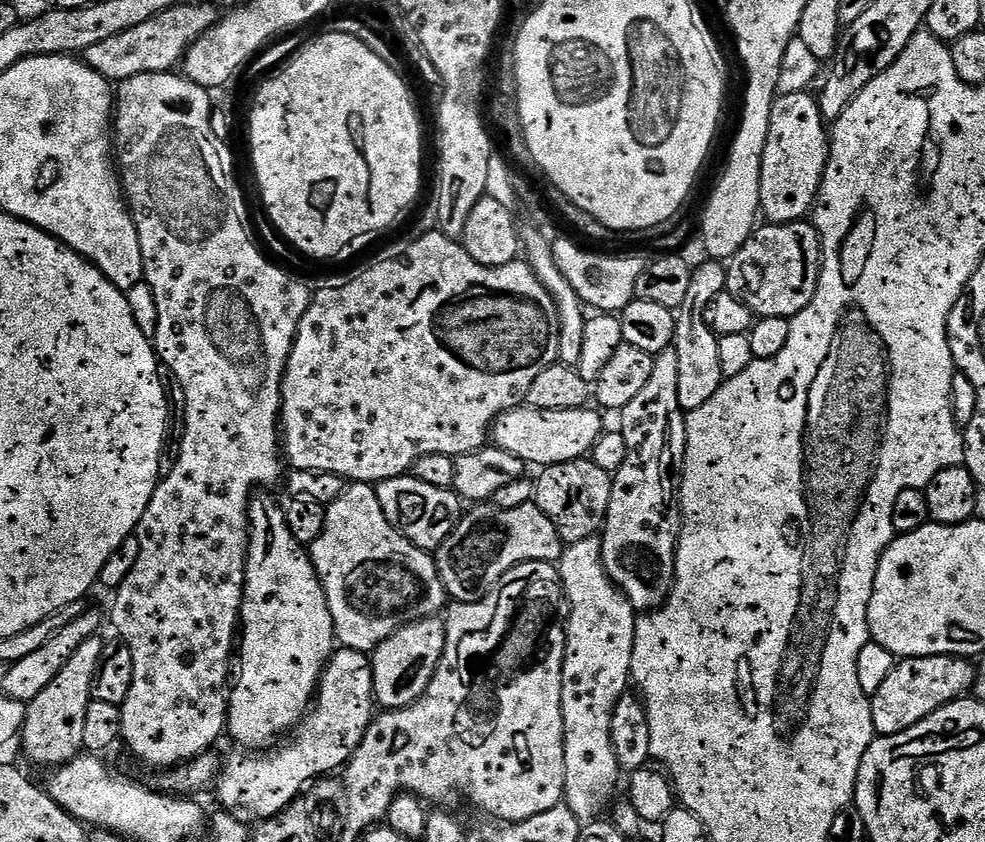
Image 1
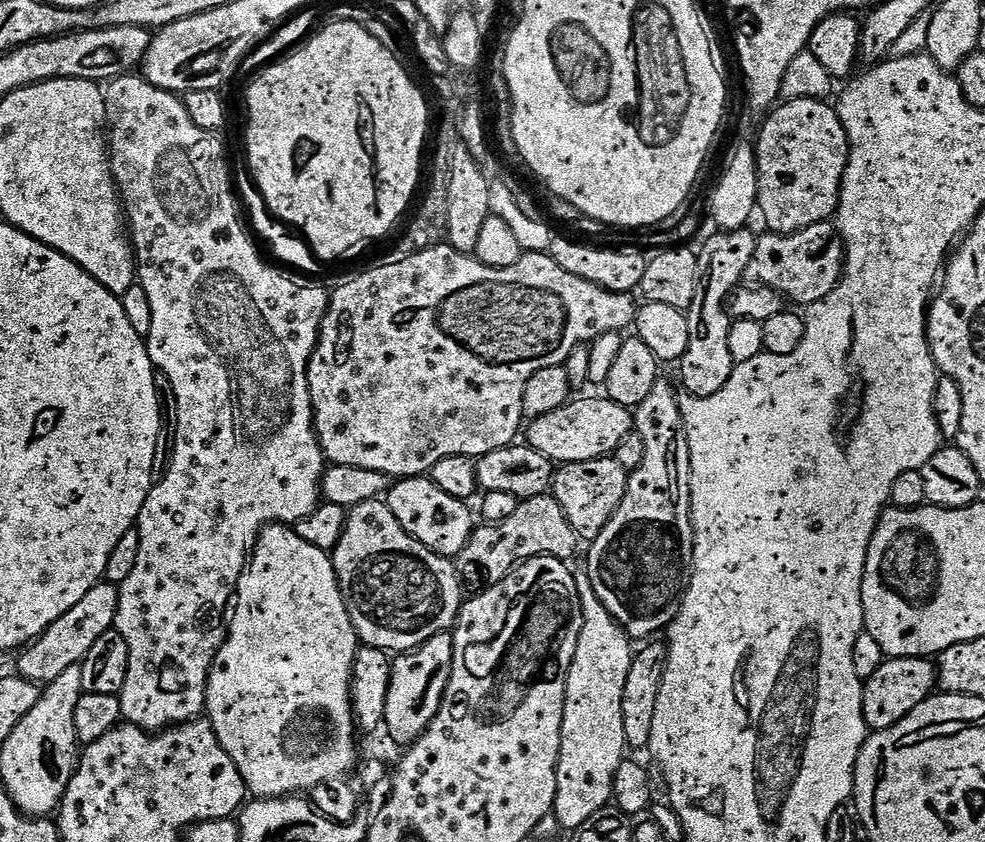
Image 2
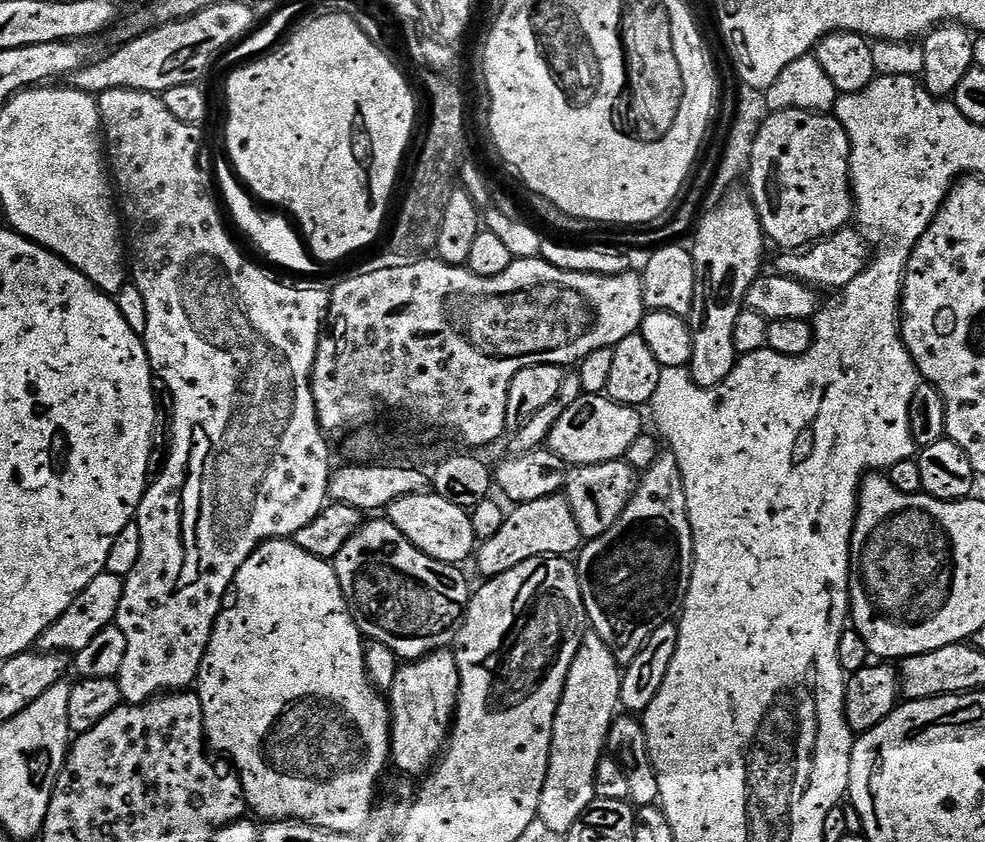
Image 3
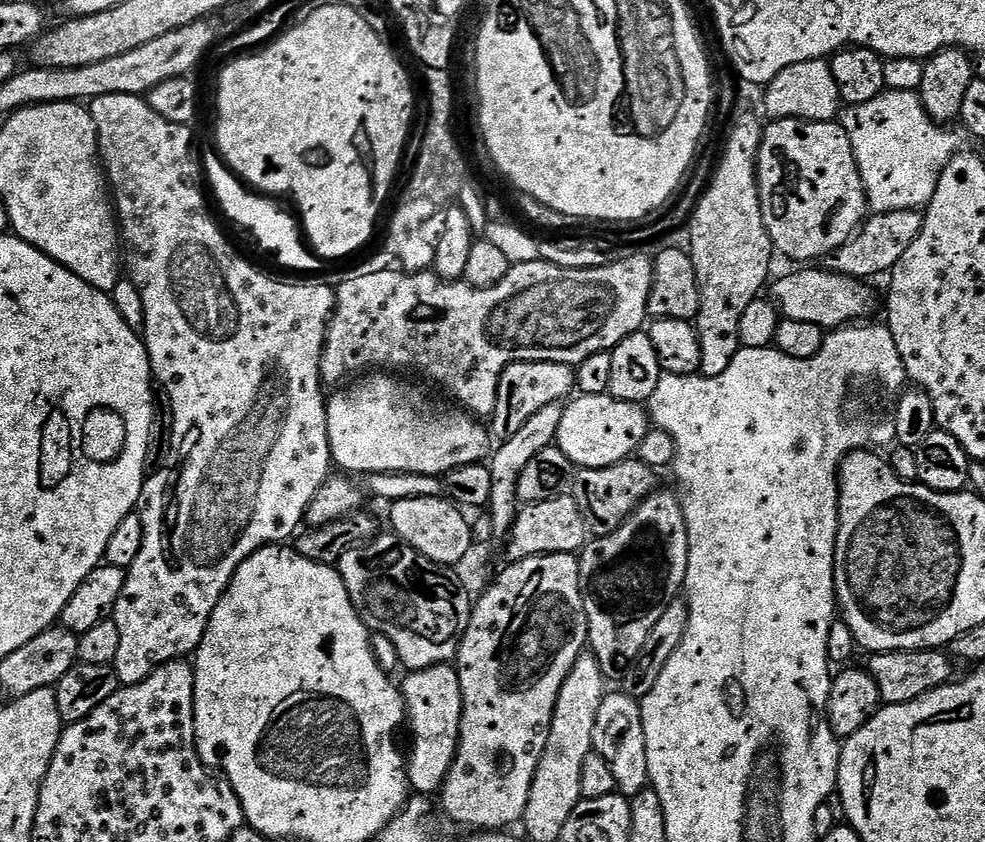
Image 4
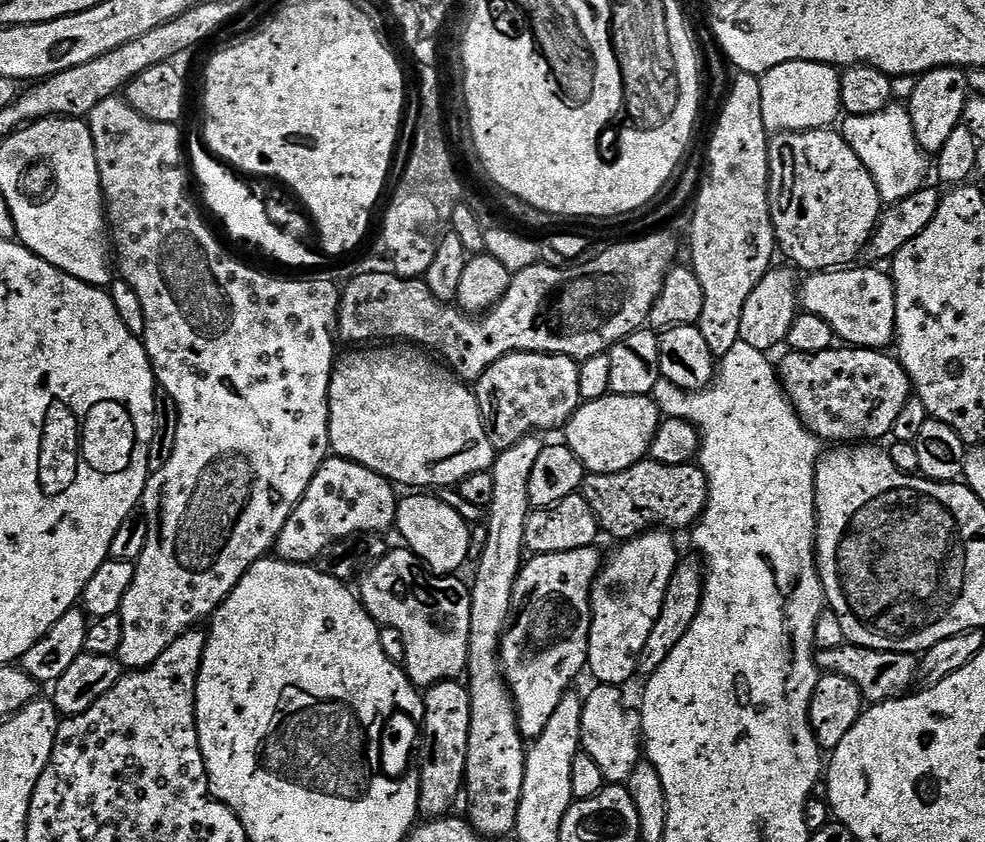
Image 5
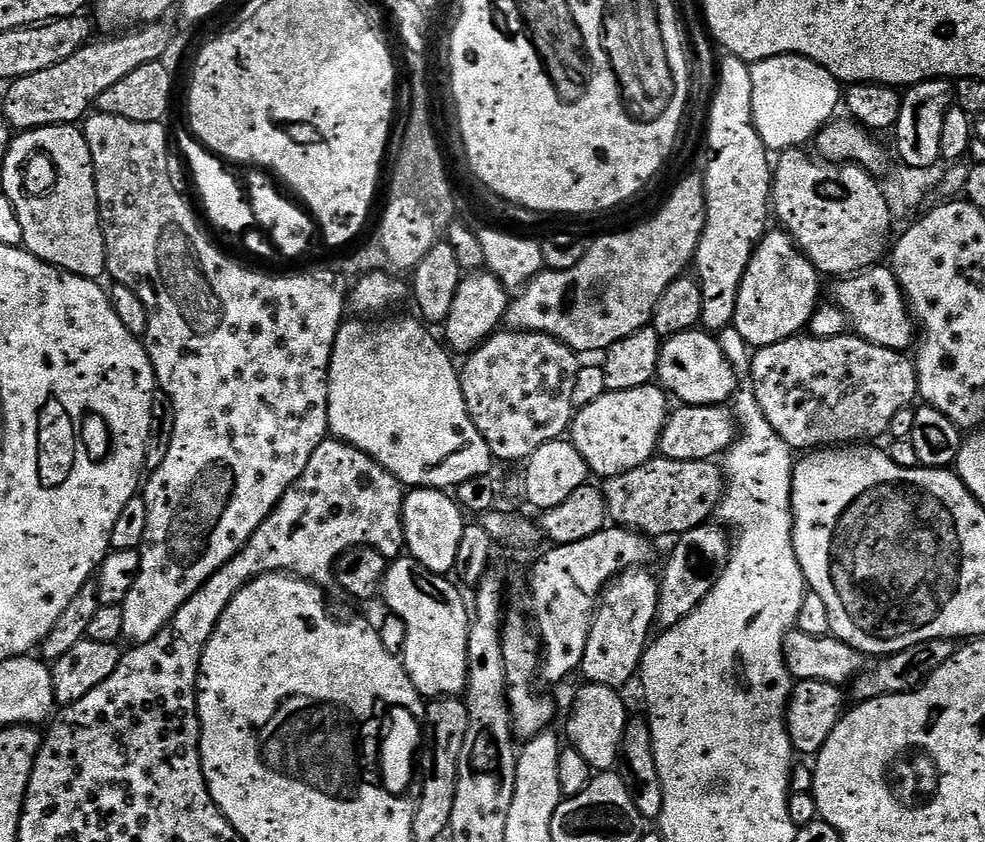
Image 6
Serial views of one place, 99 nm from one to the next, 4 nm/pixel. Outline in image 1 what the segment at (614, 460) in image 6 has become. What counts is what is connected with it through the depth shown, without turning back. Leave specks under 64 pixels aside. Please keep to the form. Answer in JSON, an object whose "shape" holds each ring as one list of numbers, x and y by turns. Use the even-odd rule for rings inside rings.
{"shape":[[527,406,512,408,496,419,494,444,495,447,522,458,528,466,547,466,578,460,591,453,594,442,598,442,606,430,606,424,599,414,601,415,592,406,574,410,538,410]]}

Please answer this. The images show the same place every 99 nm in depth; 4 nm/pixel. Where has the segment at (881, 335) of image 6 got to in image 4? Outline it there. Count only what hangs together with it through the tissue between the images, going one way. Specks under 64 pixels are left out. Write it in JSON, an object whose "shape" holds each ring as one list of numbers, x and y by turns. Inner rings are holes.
{"shape":[[804,266,801,272,792,272,789,276,784,276,781,280,773,279,770,284,770,292,772,288,771,303,775,304,776,311,783,319,797,320,798,322,814,322,814,326,825,330,835,330,851,325,853,322,863,321,872,312,876,300,872,297,872,292,867,287,865,281,852,280,848,276,840,276,837,272,831,270,823,270,819,272,819,267]]}

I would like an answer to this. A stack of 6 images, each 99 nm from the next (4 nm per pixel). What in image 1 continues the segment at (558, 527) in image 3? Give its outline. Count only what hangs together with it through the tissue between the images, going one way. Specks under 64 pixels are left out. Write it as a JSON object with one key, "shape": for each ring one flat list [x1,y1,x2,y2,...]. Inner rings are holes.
{"shape":[[480,502,473,508,476,508,473,512,465,511,461,515,455,530,434,552,442,586,448,591,453,601,472,604,475,600,481,600,487,592,491,592,499,584,504,575,520,564,535,560,556,562,565,550,566,545,561,540,554,522,550,522,550,518,546,518,546,514,534,502,502,510,498,510,492,502]]}

